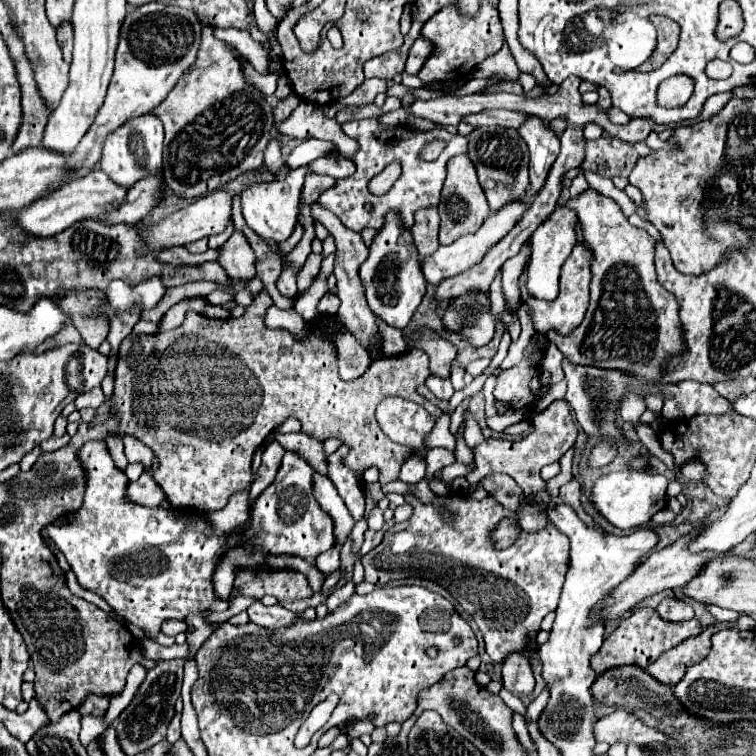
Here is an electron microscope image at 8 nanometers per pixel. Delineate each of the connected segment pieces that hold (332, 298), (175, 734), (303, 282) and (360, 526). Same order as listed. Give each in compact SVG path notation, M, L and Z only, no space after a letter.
M323 295L321 299L319 299L319 303L317 303L317 311L321 313L321 315L335 315L337 313L337 309L339 309L339 301L337 301L337 295Z
M175 713L175 715L173 715L173 721L169 723L169 729L167 729L167 737L165 737L169 743L175 743L175 741L181 737L179 721L181 721L181 713Z
M309 255L307 263L303 265L299 273L297 273L297 295L293 297L293 301L297 301L297 297L301 297L301 291L305 291L307 287L313 285L313 281L317 279L319 271L321 271L321 255Z
M363 517L359 522L357 522L351 532L351 536L353 537L354 540L354 545L353 545L353 552L358 553L360 550L360 547L363 543L364 540L364 533L368 528L368 523Z

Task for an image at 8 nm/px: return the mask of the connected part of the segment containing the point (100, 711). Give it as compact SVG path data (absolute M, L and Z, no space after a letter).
M89 695L85 699L85 703L79 707L79 713L81 715L95 715L95 717L101 717L105 715L109 709L109 699L107 697L97 697L97 695Z

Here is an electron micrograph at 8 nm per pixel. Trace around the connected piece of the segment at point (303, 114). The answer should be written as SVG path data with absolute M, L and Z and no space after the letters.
M303 101L291 113L289 119L275 125L275 129L291 137L301 137L301 139L317 137L323 141L331 141L343 157L351 157L357 151L357 143L341 131L341 125L337 123L337 119L325 117L323 107L307 103L307 101Z

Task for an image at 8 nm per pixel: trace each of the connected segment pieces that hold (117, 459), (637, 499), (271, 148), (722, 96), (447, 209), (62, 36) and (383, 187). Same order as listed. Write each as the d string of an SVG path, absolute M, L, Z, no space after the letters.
M110 433L105 439L105 442L116 467L125 471L125 468L128 465L128 460L124 454L122 439L119 436Z
M617 471L607 473L591 487L589 501L593 507L617 529L637 529L651 521L651 517L667 507L667 479L663 475L651 475L647 471Z
M271 137L269 145L267 145L267 151L265 151L265 163L267 163L269 171L271 171L271 173L275 173L275 177L277 177L277 179L283 179L283 177L289 173L289 171L285 169L285 165L283 165L277 137Z
M717 93L717 95L709 97L703 106L703 111L698 117L698 121L711 119L713 115L717 115L717 113L727 105L727 101L729 101L731 97L733 97L733 93Z
M467 155L451 157L447 163L447 179L445 179L445 185L441 191L441 203L439 203L439 215L441 215L439 243L449 245L465 233L475 233L481 227L481 221L485 221L489 213L491 211L489 211L485 193L477 181L475 165L471 165Z
M67 23L61 25L57 29L57 41L59 41L61 49L63 49L63 57L71 59L71 51L73 51L73 27L67 25Z
M395 160L390 163L379 175L373 177L369 183L369 191L376 195L384 195L395 183L401 174L401 162Z

